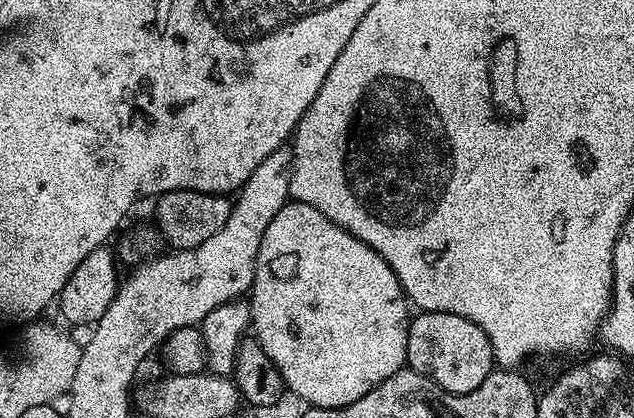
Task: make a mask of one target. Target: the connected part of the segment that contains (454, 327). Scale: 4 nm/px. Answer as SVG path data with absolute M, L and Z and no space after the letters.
M418 312L411 317L408 328L408 348L406 349L406 366L415 370L417 374L423 374L430 378L440 388L444 388L453 394L467 394L472 388L480 388L484 380L494 371L496 363L492 344L488 336L472 320L464 320L464 316L456 316L448 312Z

